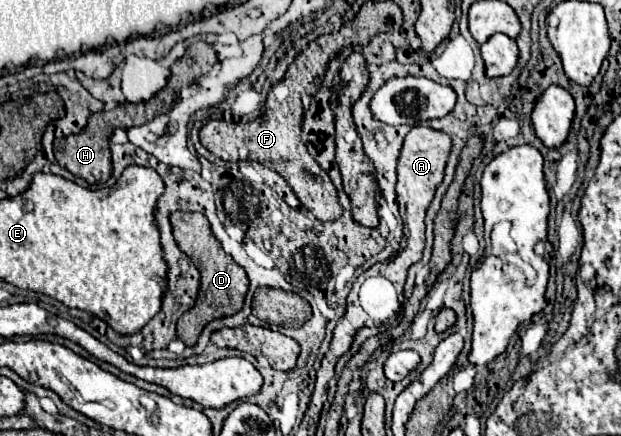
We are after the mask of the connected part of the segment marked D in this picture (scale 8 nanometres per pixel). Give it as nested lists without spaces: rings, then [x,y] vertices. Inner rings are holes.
[[[178,210],[178,212],[170,214],[170,224],[172,224],[172,234],[174,234],[178,248],[182,252],[186,252],[188,258],[194,262],[194,266],[200,270],[198,298],[196,298],[194,306],[178,318],[178,324],[176,324],[178,326],[178,338],[184,344],[194,346],[196,340],[198,340],[198,334],[202,332],[202,328],[210,320],[220,318],[220,316],[232,316],[242,308],[244,296],[248,292],[248,276],[230,256],[224,254],[218,240],[214,238],[214,234],[210,230],[210,222],[206,220],[204,214],[200,214],[200,212],[180,212]]]

